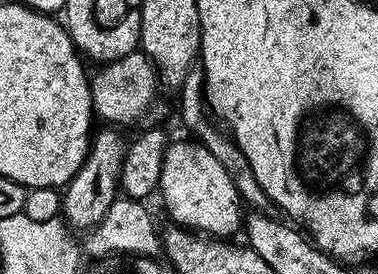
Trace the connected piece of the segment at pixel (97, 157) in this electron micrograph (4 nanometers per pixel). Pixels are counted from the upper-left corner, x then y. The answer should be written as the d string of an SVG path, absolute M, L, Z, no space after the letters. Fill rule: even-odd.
M116 129L97 130L88 144L88 156L78 169L78 173L68 182L62 191L62 219L69 228L87 232L94 229L102 220L110 205L118 197L118 186L120 183L120 170L123 167L124 154L126 150L126 139L119 135Z

